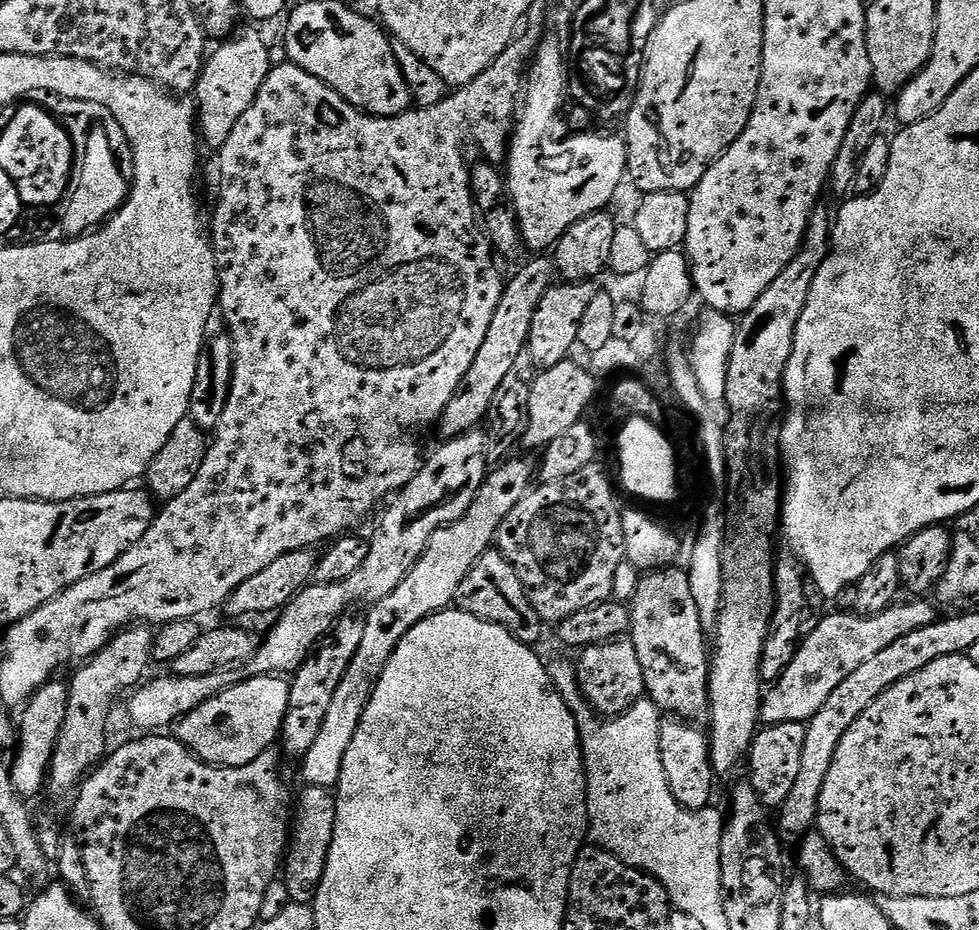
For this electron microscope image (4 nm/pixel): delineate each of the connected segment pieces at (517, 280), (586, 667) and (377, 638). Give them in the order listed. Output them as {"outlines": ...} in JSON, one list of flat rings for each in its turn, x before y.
{"outlines":[[[544,254,533,255,533,260,526,261,505,283,498,310,494,314,494,322,486,332,486,342,482,342,482,350,478,352,478,358,474,358,474,366,470,366,459,390,440,415,438,429,440,428,441,437,461,436,479,429,487,421,494,394,498,394,498,386,502,386,507,372,514,367,514,362,518,362,518,358,525,355,530,338,530,322,534,322,534,314,538,314,542,298,546,298,557,279,556,265,546,257]],[[621,638,596,644,581,651,577,659,580,690,593,709,605,717,619,716,630,709,644,695,642,666,637,652,629,639]],[[508,460,501,468,493,467,488,476,482,482,470,510,458,522,438,530,434,538,428,543,428,551,424,557,416,563,406,574,406,578,386,598,382,598,376,604,371,605,367,613,366,631,362,637,362,646,358,646,358,654,354,654,354,662,350,662,350,670,346,670,346,678,342,678,342,683,338,686,338,691,334,694,334,699,330,701,330,711,326,714,326,719,322,722,322,731,318,733,318,739,314,746,310,746,308,753,302,758,304,764,304,781,305,785,314,787,324,787,326,789,335,789,342,778,342,766,346,762,346,750,350,750,350,742,354,742,354,734,358,734,358,726,362,722,362,714,372,697,372,691,376,688,376,683,380,680,380,675,384,672,384,667,390,662,398,642,418,626,426,618,430,618,435,612,443,612,455,601,458,594,458,586,462,586,462,580,478,562,478,558,483,552,489,551,493,547,496,539,496,531,502,526,506,514,522,502,522,498,533,487,534,484,534,464,528,460]]]}

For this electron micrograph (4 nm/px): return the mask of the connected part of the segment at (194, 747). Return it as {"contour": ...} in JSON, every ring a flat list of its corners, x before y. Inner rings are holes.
{"contour":[[254,676,235,684,222,694,210,698,210,702,202,702,189,716,175,725,174,735,181,740,200,760,208,764,217,764,219,768,237,768,254,762,263,752,269,751,272,744,281,739,284,730,284,719,290,706,289,681,280,676]]}

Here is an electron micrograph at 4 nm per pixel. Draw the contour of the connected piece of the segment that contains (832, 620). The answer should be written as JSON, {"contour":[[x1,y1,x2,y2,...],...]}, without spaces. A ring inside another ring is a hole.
{"contour":[[912,598,909,604,897,602,882,610,882,614,858,616,851,611,832,612,824,616,816,625,807,629,801,639,800,649,794,654,794,662,786,666,779,680,763,693,760,701,760,718,765,725,811,720,818,710,822,710,826,698,845,678,850,678,858,666,863,666,873,654,880,653,885,646,891,646,898,638,930,626,938,618,937,605,928,598]]}

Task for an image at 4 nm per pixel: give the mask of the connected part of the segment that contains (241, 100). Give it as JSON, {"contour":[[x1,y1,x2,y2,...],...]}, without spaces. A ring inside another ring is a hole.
{"contour":[[252,28,245,32,237,31,217,48,220,49,213,56,211,53,205,59,200,80,194,89,194,100,202,117,202,136,212,150,218,150,226,138,230,138,230,130,234,130,234,126,238,126,238,118,250,110,254,98,258,98,258,90,262,90,262,82,266,82,274,67,267,42]]}

